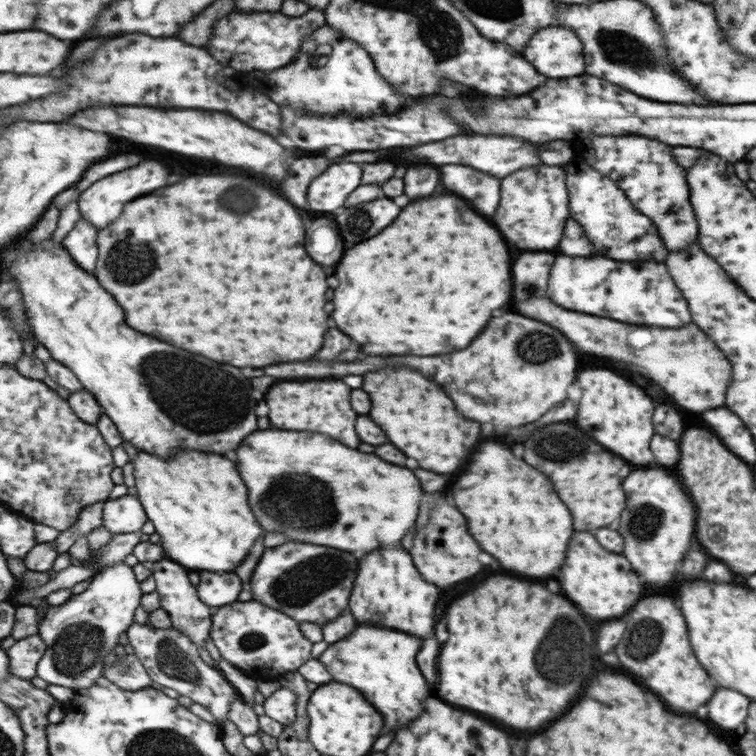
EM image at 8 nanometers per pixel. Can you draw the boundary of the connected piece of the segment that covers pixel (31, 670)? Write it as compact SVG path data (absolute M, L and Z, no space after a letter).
M37 635L17 641L9 650L10 672L18 678L33 680L38 664L47 652L47 644Z

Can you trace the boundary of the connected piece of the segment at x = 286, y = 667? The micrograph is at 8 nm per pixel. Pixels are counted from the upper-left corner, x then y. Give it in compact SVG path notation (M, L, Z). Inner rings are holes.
M250 599L219 607L212 617L211 639L223 659L253 680L269 680L275 674L299 669L310 658L311 642L301 636L300 624L273 607Z

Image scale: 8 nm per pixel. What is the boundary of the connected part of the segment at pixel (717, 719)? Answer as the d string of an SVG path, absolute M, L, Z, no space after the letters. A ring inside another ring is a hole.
M717 688L717 698L707 702L707 716L725 730L735 730L747 716L747 698L728 690Z

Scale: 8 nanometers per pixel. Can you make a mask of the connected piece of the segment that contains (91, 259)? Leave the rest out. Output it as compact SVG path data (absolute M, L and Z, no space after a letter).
M83 218L62 242L65 250L73 256L73 260L77 262L78 266L87 270L89 274L97 272L97 262L100 258L98 233L98 228Z

